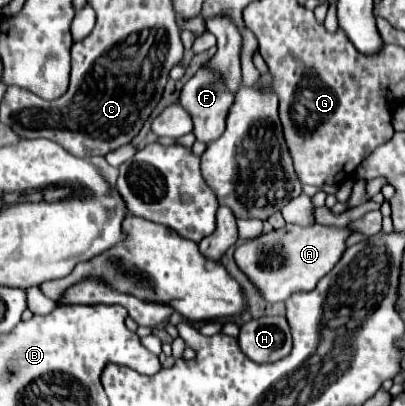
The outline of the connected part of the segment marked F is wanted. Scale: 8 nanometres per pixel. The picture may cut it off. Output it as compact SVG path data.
M201 67L197 71L197 75L193 79L189 79L187 85L183 87L179 103L185 107L185 111L189 111L191 119L193 119L195 139L209 145L215 139L219 139L225 131L225 117L227 117L229 107L233 103L233 93L227 91L223 79L217 73L209 73L209 71L205 71L205 67Z

